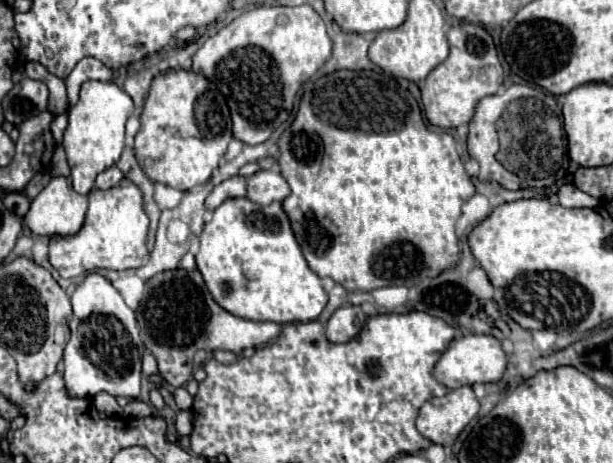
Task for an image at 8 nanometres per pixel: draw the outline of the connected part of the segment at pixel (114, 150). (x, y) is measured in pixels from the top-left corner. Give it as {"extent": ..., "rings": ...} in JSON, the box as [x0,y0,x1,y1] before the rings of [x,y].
{"extent":[64,82,134,194],"rings":[[[86,82],[80,100],[72,106],[64,132],[64,150],[70,164],[70,180],[78,194],[88,194],[100,172],[114,166],[124,150],[124,126],[134,112],[132,98],[114,82]]]}

